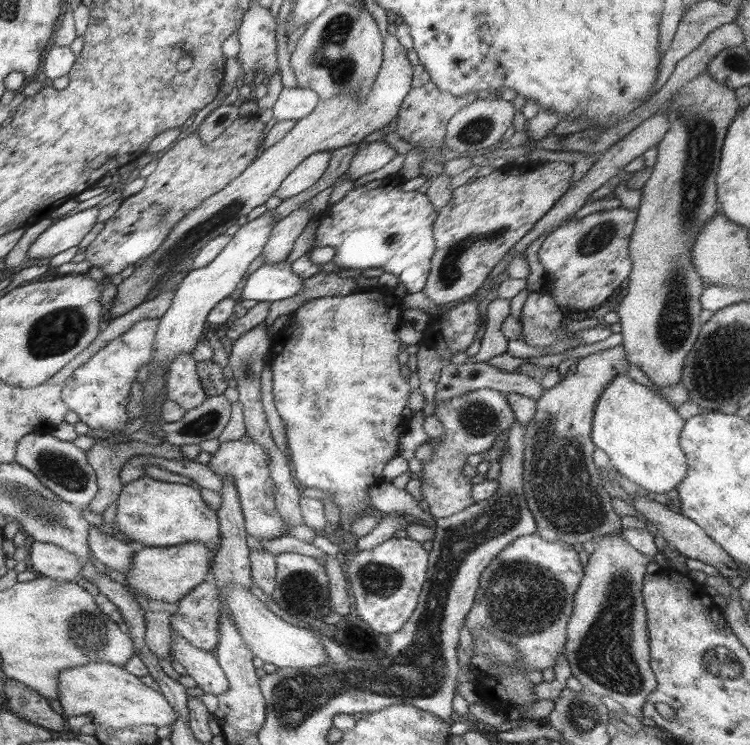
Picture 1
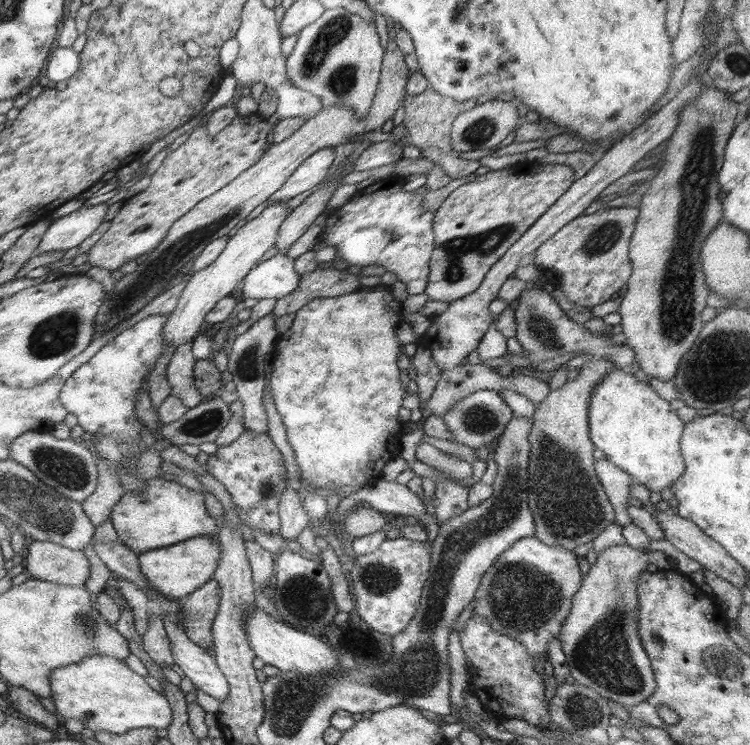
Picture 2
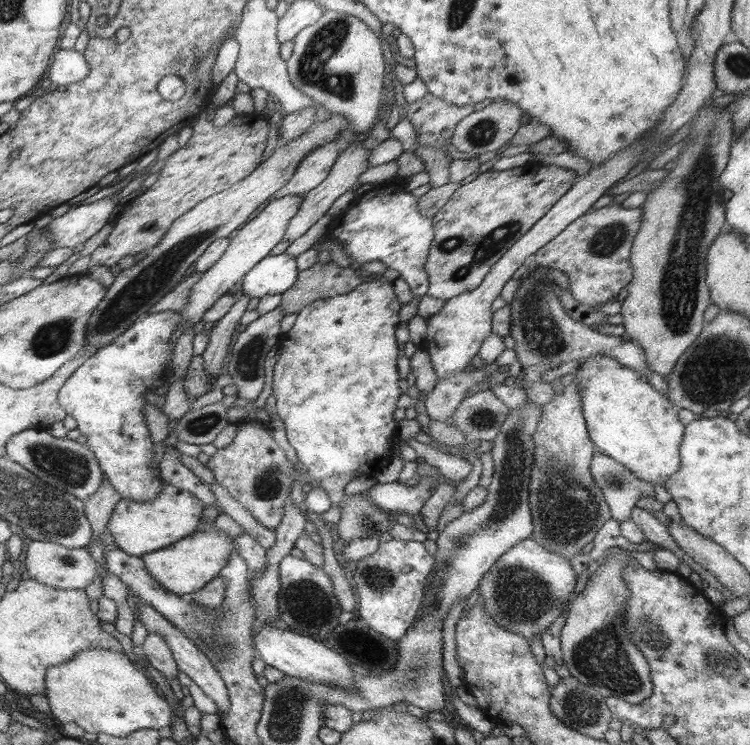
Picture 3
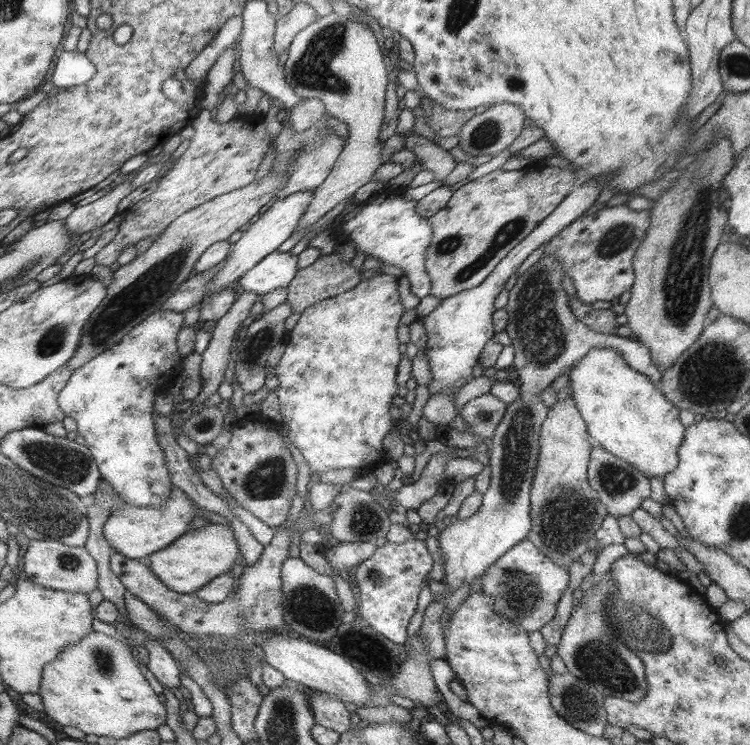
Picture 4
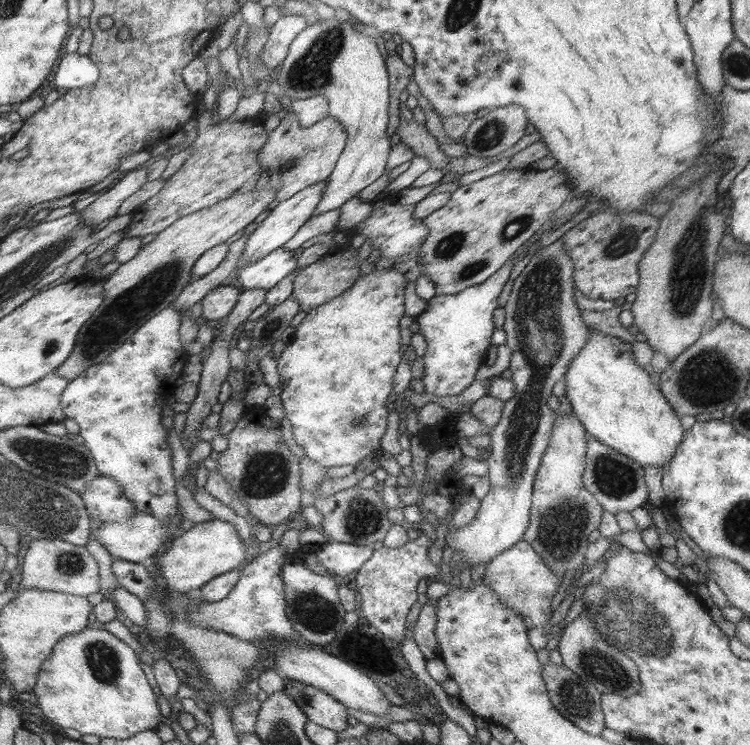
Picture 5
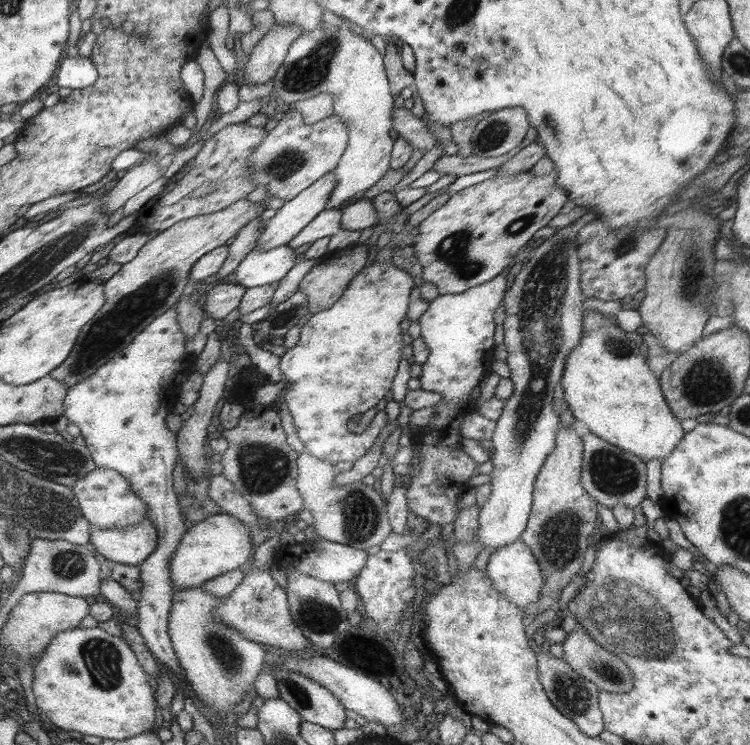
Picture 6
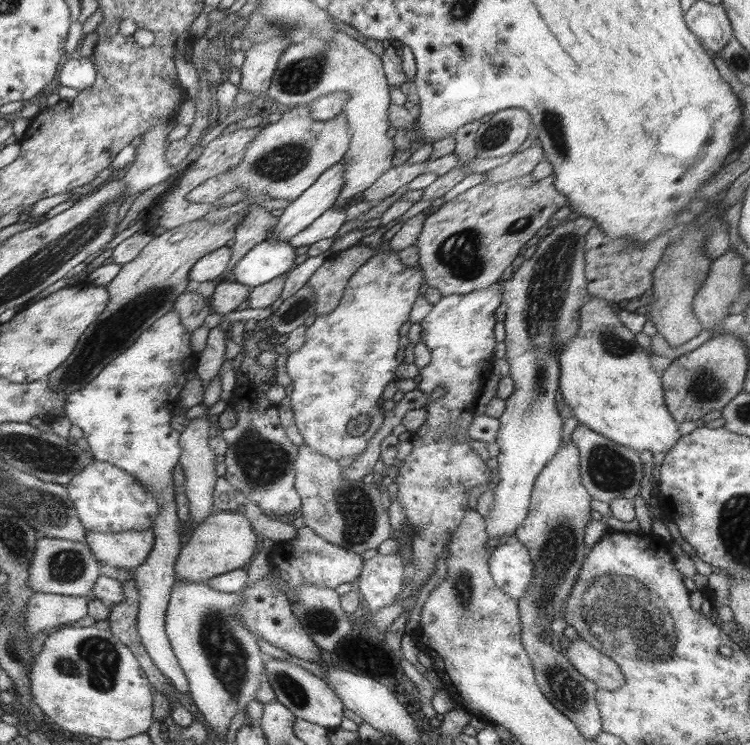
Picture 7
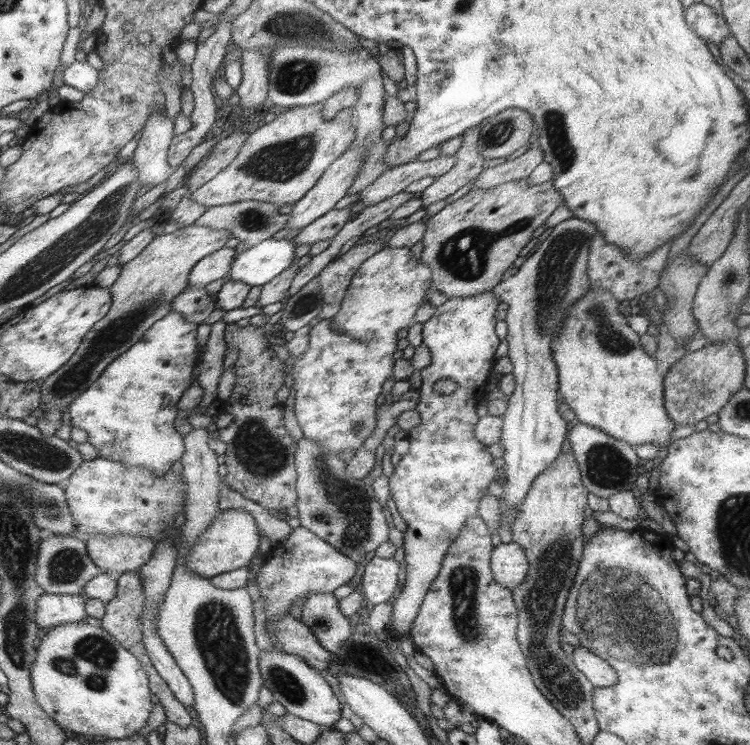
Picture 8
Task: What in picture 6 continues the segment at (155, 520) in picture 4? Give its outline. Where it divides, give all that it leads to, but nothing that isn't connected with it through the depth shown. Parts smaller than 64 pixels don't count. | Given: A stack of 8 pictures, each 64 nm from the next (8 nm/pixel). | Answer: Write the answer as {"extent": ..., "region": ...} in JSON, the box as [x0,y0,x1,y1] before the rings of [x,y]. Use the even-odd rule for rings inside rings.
{"extent":[91,518,159,567],"region":[[[146,518],[126,529],[94,530],[91,542],[112,564],[139,567],[155,553],[158,541],[159,528]]]}

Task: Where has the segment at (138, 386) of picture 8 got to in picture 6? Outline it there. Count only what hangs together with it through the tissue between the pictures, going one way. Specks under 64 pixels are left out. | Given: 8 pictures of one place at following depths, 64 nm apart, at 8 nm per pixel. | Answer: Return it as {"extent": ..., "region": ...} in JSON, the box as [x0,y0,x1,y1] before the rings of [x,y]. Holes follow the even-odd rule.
{"extent":[65,307,195,682],"region":[[[172,307],[151,322],[111,363],[103,366],[94,376],[70,388],[65,402],[67,407],[65,416],[71,423],[82,428],[83,436],[92,454],[95,455],[97,466],[119,470],[124,474],[131,483],[135,495],[147,503],[150,510],[148,521],[159,528],[158,548],[147,561],[139,565],[140,571],[143,572],[143,586],[141,592],[136,595],[138,608],[137,618],[134,620],[137,621],[136,627],[139,629],[139,634],[143,636],[148,650],[162,664],[161,666],[169,670],[170,675],[175,674],[182,682],[186,682],[185,672],[179,667],[179,659],[170,636],[171,600],[175,589],[171,577],[171,561],[188,529],[184,526],[186,519],[181,513],[178,496],[172,483],[172,471],[177,465],[180,453],[178,434],[168,429],[166,417],[172,412],[179,388],[193,373],[194,362],[195,358],[188,356],[186,352],[186,335],[179,325],[178,310]]]}

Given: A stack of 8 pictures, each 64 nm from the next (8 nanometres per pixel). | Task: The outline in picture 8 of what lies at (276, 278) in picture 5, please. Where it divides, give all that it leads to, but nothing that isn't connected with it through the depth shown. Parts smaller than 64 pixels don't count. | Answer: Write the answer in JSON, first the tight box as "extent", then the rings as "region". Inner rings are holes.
{"extent":[230,237,296,287],"region":[[[270,237],[251,247],[238,244],[234,249],[235,262],[230,278],[251,287],[268,285],[296,260],[292,240]]]}

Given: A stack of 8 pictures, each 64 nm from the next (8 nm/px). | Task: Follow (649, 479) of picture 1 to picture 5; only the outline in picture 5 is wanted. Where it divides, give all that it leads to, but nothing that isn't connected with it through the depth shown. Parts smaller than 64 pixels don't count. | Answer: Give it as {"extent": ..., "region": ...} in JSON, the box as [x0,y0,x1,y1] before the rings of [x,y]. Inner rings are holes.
{"extent":[564,327,684,469],"region":[[[589,327],[590,341],[583,346],[582,352],[572,359],[566,374],[566,393],[564,403],[577,416],[586,428],[588,436],[607,444],[621,455],[627,456],[642,466],[656,464],[659,469],[671,461],[679,445],[683,442],[684,429],[680,426],[678,413],[660,394],[658,386],[652,382],[650,373],[635,359],[635,351],[628,341],[620,337],[608,335],[600,330]]]}

